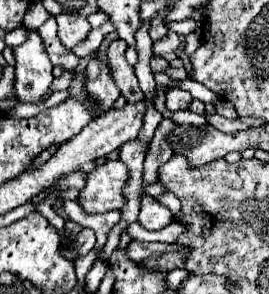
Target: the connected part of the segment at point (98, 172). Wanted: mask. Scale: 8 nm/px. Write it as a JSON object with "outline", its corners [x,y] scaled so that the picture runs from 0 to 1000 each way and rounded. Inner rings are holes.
{"outline":[[[401,544],[387,565],[364,565],[320,592],[320,633],[290,660],[290,694],[320,728],[446,714],[461,701],[454,639],[468,605],[476,578],[461,551]]]}

